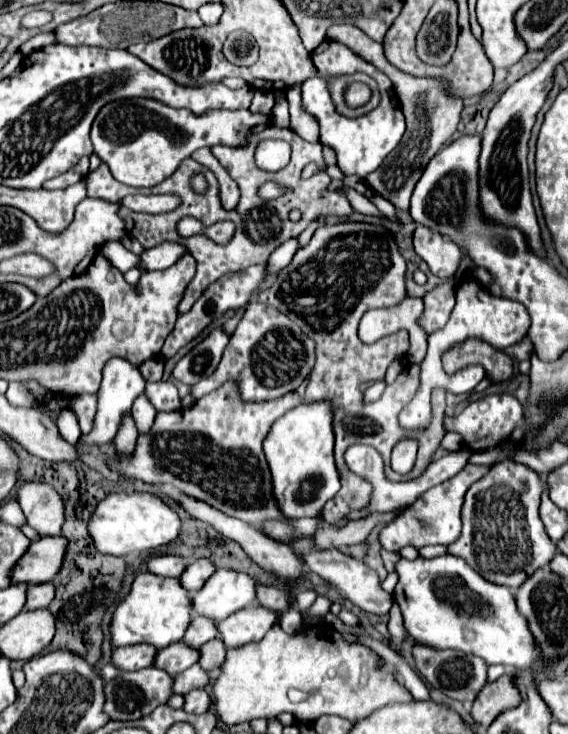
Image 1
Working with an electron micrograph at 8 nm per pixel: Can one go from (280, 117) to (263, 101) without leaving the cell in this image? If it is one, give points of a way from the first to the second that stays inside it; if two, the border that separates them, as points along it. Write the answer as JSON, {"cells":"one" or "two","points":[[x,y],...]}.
{"cells":"two","points":[[270,116],[272,108],[275,104],[275,96],[273,92]]}

